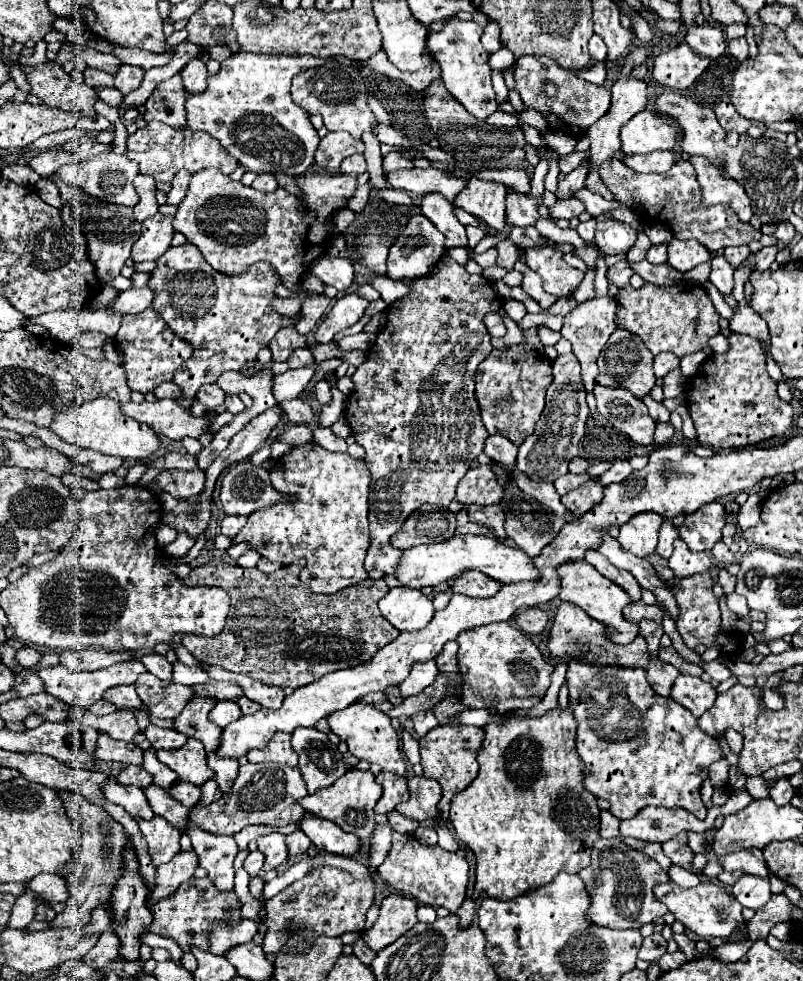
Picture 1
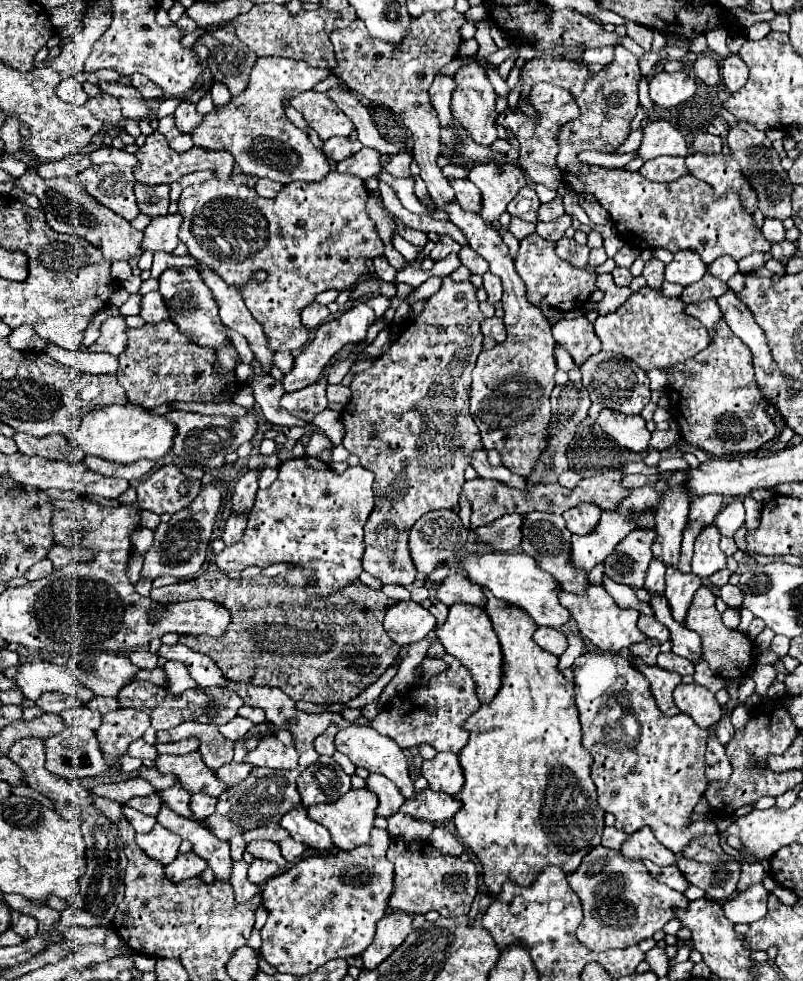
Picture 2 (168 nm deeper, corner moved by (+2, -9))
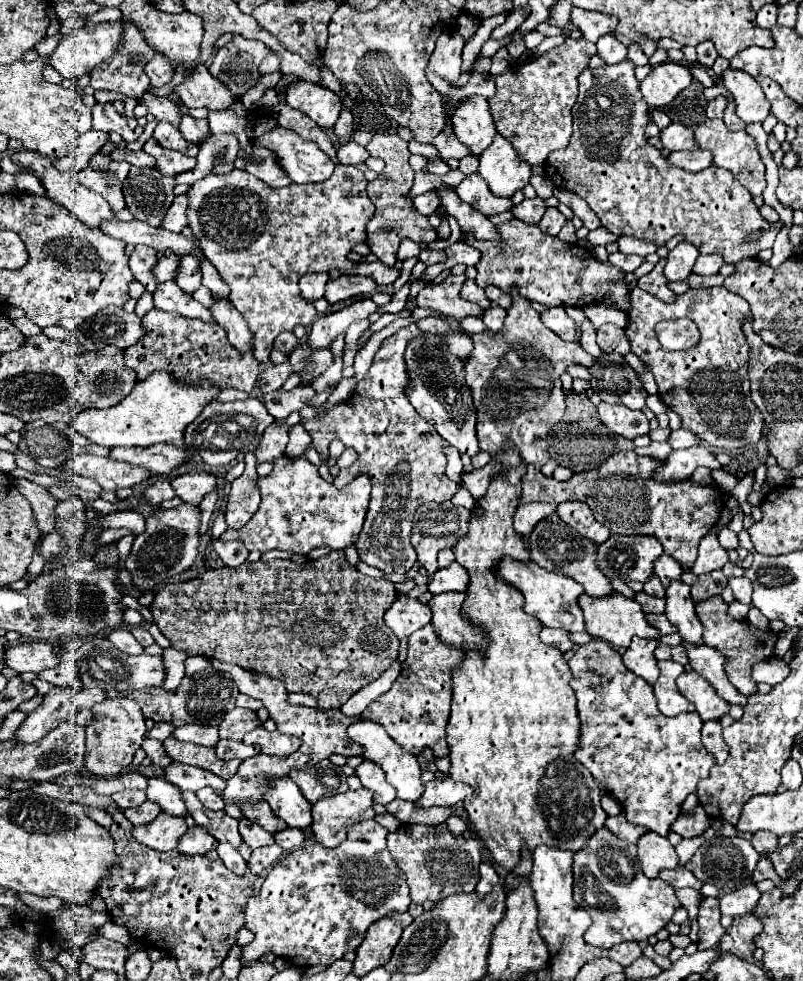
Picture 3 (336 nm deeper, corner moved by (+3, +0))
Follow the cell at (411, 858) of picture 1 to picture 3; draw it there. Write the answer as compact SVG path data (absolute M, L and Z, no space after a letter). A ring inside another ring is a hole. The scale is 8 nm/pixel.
M399 826L387 836L387 848L393 854L399 868L405 872L407 886L411 890L411 900L423 904L427 900L439 902L453 894L471 894L479 882L481 864L481 842L477 838L465 840L463 836L453 836L449 830L439 826Z

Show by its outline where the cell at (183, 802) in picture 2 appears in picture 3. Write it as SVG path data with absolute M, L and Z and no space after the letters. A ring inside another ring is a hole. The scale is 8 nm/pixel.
M181 792L181 798L187 802L187 810L189 810L189 814L193 816L193 820L195 820L197 826L205 828L217 842L229 842L231 846L239 848L239 844L241 844L241 834L239 834L239 830L237 830L237 824L239 824L239 822L237 822L235 818L227 816L225 810L213 812L213 810L209 810L209 808L205 808L205 806L197 800L195 792Z

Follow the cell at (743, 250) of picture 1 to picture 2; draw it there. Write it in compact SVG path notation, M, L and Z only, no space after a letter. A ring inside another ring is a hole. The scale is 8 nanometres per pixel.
M728 255L718 257L714 263L708 265L708 273L714 275L716 279L720 279L720 281L728 281L736 271L738 271L738 263L734 259L730 259Z

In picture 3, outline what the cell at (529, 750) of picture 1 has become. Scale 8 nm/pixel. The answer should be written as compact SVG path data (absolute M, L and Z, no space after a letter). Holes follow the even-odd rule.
M505 446L497 460L501 460L505 468L491 480L485 498L479 500L483 516L471 516L469 532L453 546L457 562L465 566L471 576L463 614L491 634L491 644L485 652L465 652L465 662L455 670L455 696L447 724L447 742L451 750L451 778L473 788L473 794L463 800L469 822L487 844L495 864L511 872L521 862L523 848L527 848L531 854L539 844L557 846L571 852L581 850L589 836L593 836L605 824L607 814L601 808L601 788L589 770L585 770L585 766L581 766L581 762L575 758L581 738L581 720L577 716L577 698L569 686L571 670L561 658L561 650L539 640L543 624L523 612L523 594L493 576L493 566L503 556L529 560L523 538L513 530L513 514L517 508L525 466L521 464L521 458L513 446Z

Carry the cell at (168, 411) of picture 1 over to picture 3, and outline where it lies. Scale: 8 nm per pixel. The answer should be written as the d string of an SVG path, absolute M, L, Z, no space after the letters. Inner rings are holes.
M249 396L247 400L235 402L209 402L203 412L185 428L183 448L189 456L199 456L209 466L225 466L237 458L239 452L253 452L261 440L263 430L275 418L267 412L259 398Z

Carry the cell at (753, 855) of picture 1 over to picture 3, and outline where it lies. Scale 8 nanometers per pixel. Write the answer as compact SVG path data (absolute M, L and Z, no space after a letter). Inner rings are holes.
M697 806L691 814L681 814L681 818L677 818L677 822L673 824L673 832L683 838L695 838L709 828L709 820L711 816L701 806Z

